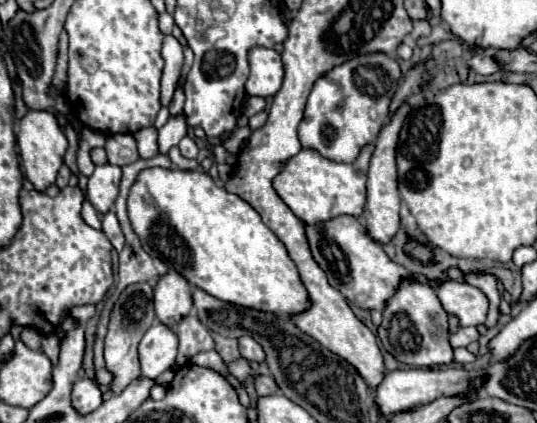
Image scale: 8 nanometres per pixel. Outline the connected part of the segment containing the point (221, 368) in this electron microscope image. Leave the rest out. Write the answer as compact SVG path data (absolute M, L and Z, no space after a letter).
M203 351L203 353L199 353L199 355L195 355L193 359L191 359L191 363L195 363L195 365L201 365L201 367L209 367L209 369L213 369L213 371L217 371L217 373L229 373L229 367L225 365L225 361L221 359L221 355L217 353L217 351Z

